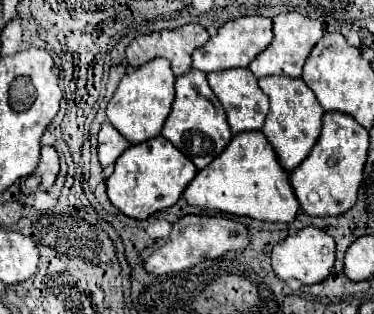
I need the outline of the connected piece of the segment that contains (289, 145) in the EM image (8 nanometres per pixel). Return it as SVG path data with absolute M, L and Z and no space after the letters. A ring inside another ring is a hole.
M272 75L260 79L260 89L270 97L270 111L262 127L262 133L274 147L284 171L290 173L308 157L310 149L318 141L318 135L322 131L324 109L318 105L312 89L302 79L286 79Z

